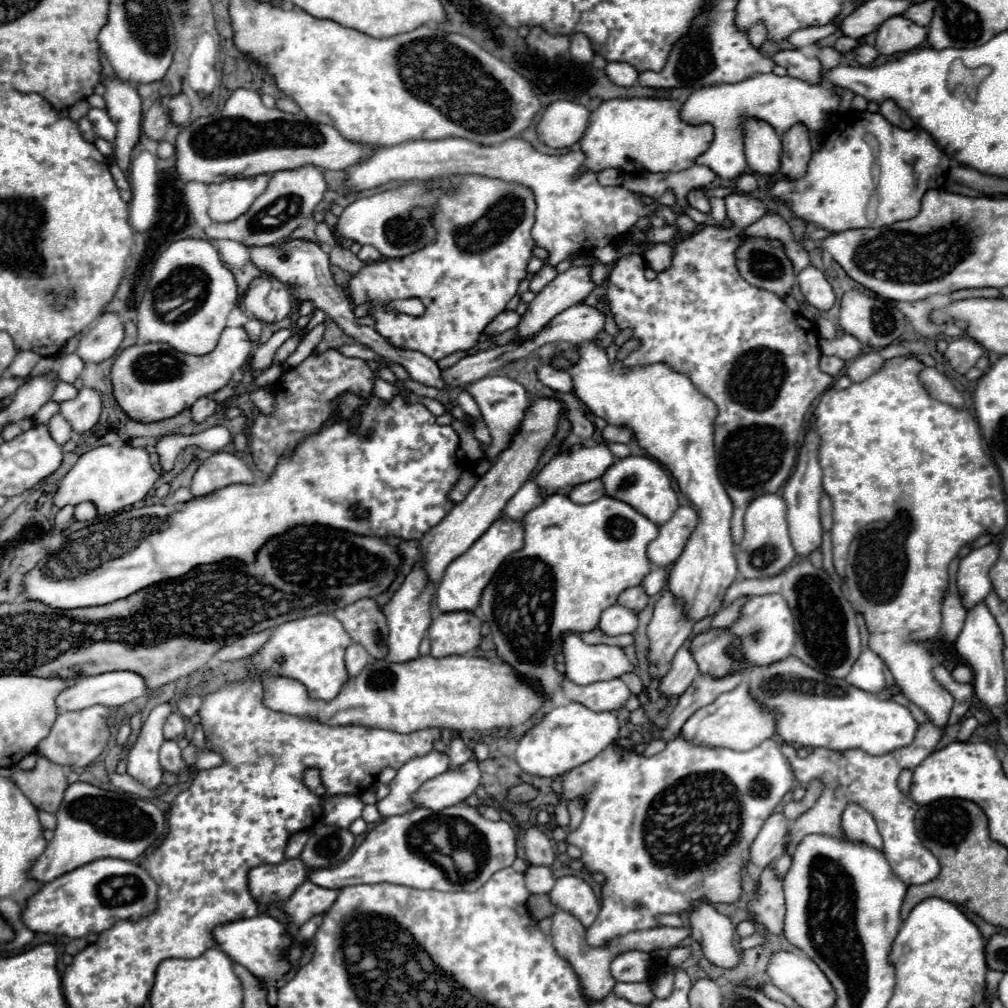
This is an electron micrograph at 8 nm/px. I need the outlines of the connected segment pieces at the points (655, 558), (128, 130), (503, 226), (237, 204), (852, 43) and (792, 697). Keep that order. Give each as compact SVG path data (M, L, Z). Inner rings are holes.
M690 505L678 507L672 519L660 527L658 537L650 541L648 545L650 563L658 567L670 567L684 551L684 545L692 535L696 523L698 523L698 515Z
M118 77L104 79L106 87L104 101L110 119L118 127L114 161L126 173L130 165L130 153L140 139L140 123L142 123L142 103L140 95L136 95L136 87L130 81L122 81Z
M464 175L458 181L454 195L444 195L440 199L440 215L436 215L436 229L440 231L436 243L404 257L404 259L382 259L370 265L364 265L358 275L350 281L350 295L354 305L364 303L366 299L374 305L376 331L380 331L392 345L408 347L424 353L426 357L438 361L450 353L466 351L476 345L484 327L504 311L506 303L518 293L520 281L526 277L526 265L532 257L532 215L536 203L532 191L528 187L520 187L516 183L504 183L500 179L488 179L478 175ZM418 297L426 313L422 317L396 315L388 311L384 305L392 299L408 299Z
M256 175L250 179L230 179L222 183L208 185L210 209L208 215L212 221L232 221L238 219L254 203L258 195L264 193L268 185L268 175Z
M840 37L838 41L836 41L836 45L834 45L834 49L838 51L838 53L848 53L848 51L852 51L852 49L856 49L858 45L862 43L862 39L852 39L852 37Z
M796 657L768 667L752 667L750 681L752 695L780 715L776 733L782 741L798 747L826 747L834 751L862 749L870 755L886 755L912 743L918 729L908 707L852 687L844 679L828 679L828 675L812 671L812 667L800 663Z

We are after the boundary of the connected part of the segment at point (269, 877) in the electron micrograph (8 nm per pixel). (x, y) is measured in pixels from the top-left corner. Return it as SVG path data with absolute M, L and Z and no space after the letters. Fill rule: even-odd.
M286 859L278 865L258 865L248 873L250 893L258 903L274 903L276 895L288 899L306 881L308 869L300 859Z

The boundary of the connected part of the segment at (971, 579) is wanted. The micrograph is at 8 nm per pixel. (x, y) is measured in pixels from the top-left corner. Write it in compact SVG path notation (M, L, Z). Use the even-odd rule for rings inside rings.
M990 543L982 549L970 551L964 559L960 559L958 575L956 575L956 587L962 599L962 605L966 609L972 609L976 603L984 601L984 597L990 593L990 577L988 571L998 559L998 545Z

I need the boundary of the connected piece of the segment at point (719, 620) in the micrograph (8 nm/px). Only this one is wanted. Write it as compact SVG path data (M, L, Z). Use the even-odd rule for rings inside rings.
M740 597L736 603L732 603L732 607L726 607L724 611L718 611L712 619L712 627L730 627L738 619L742 603L744 603L744 597Z

